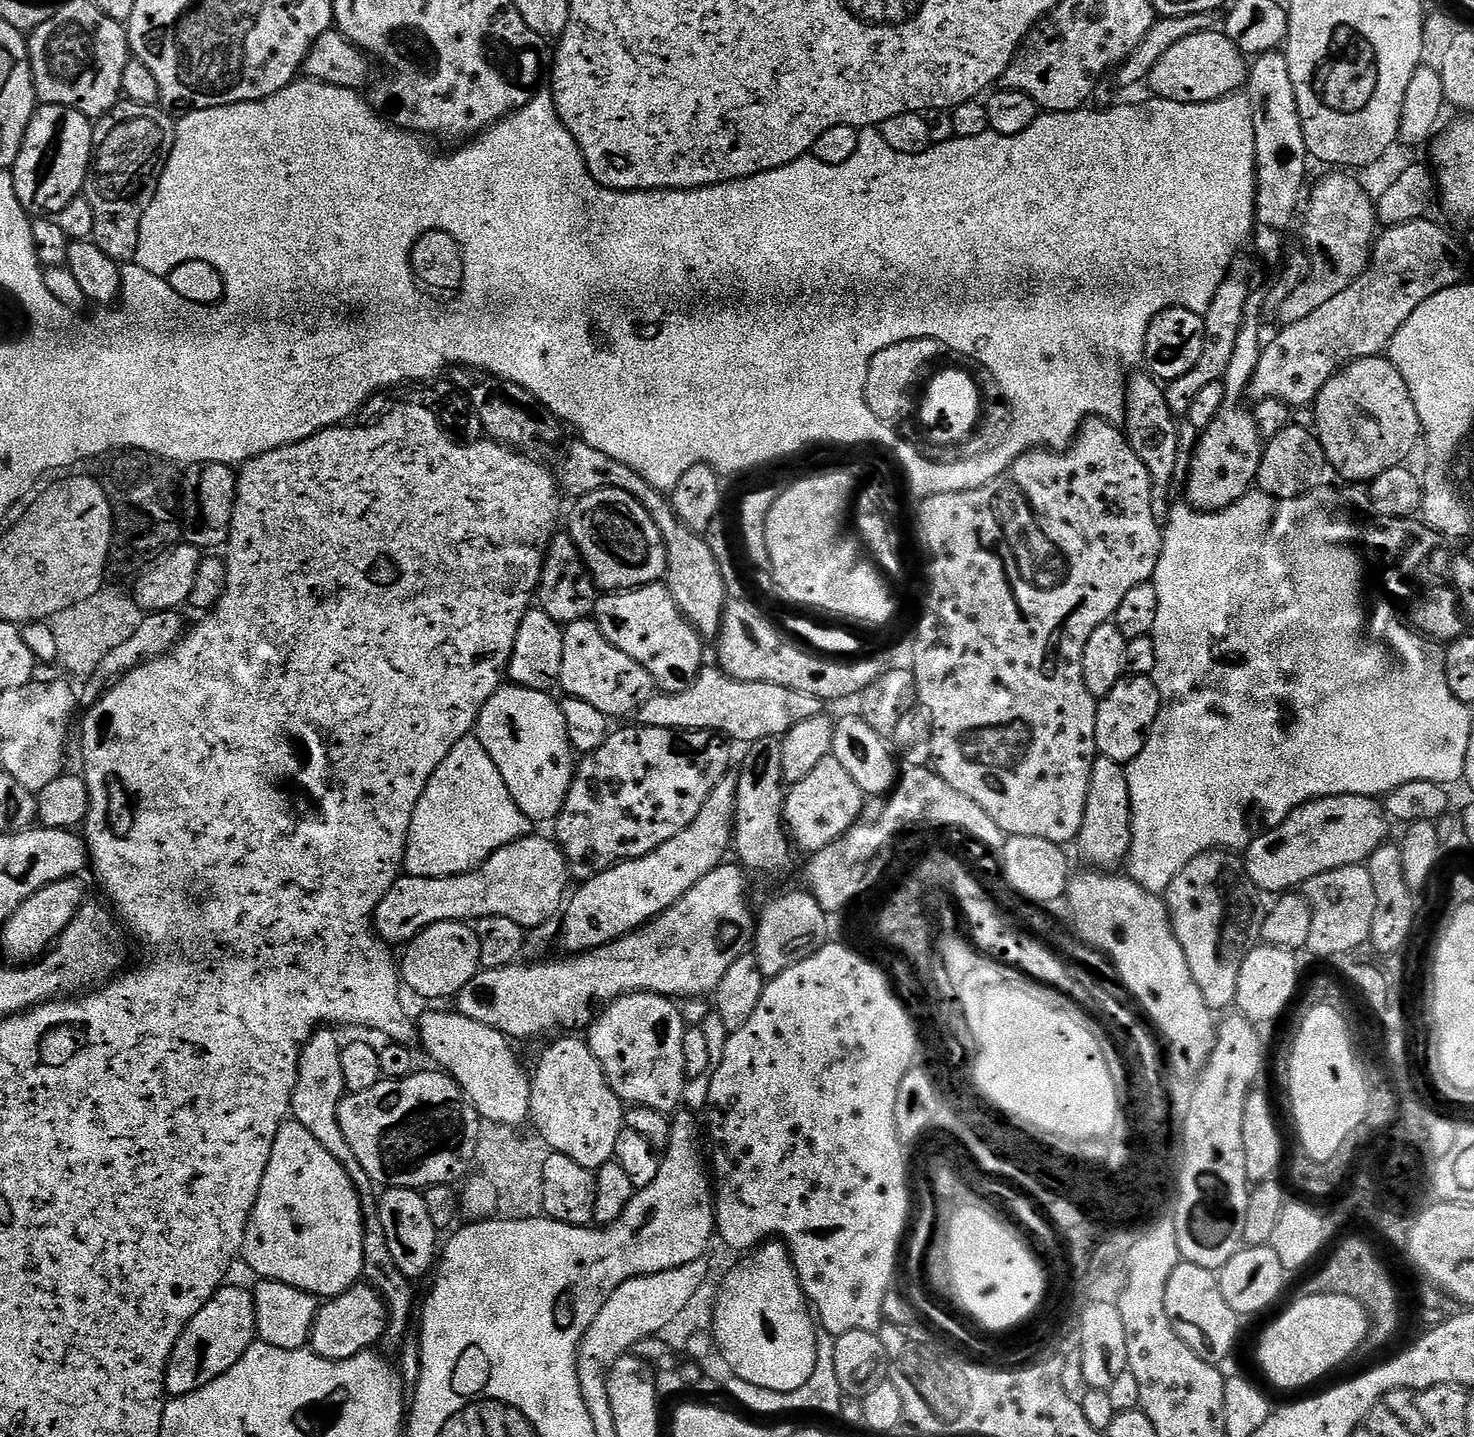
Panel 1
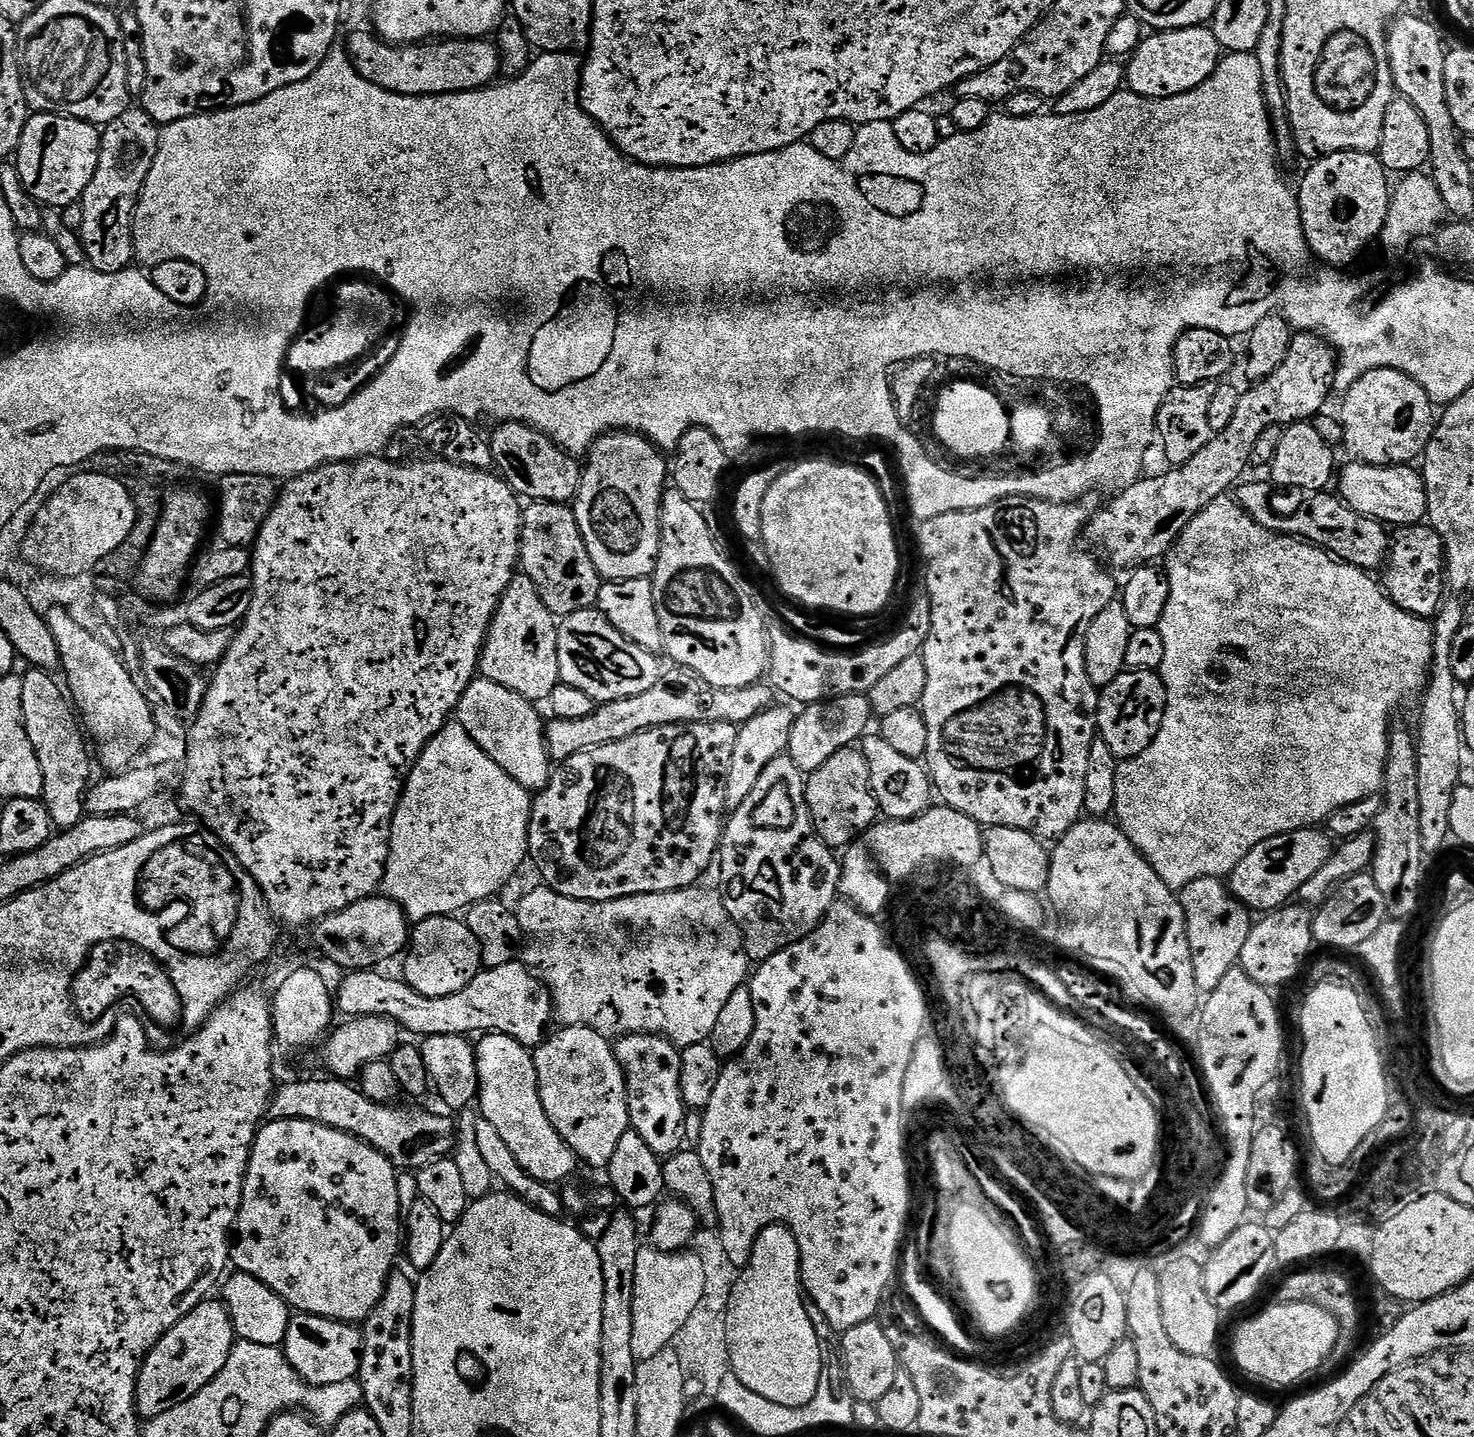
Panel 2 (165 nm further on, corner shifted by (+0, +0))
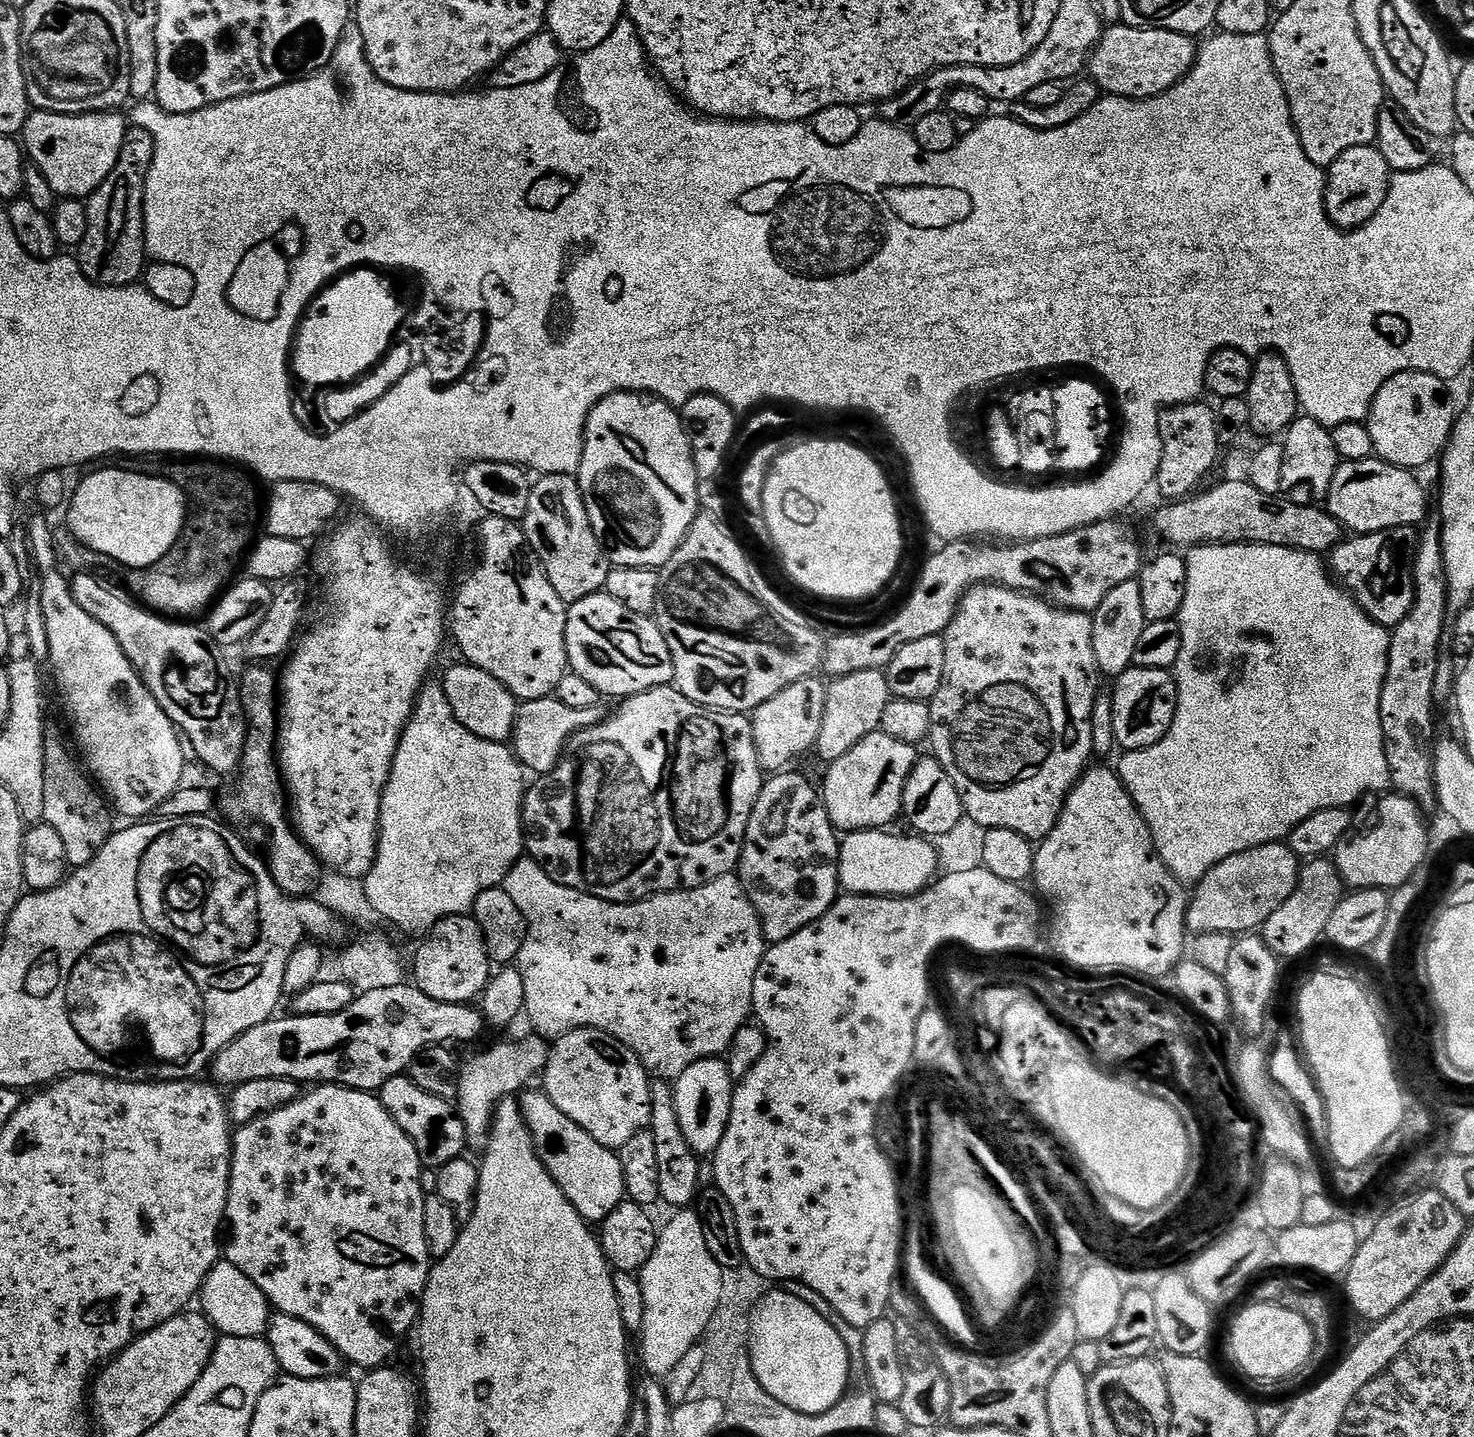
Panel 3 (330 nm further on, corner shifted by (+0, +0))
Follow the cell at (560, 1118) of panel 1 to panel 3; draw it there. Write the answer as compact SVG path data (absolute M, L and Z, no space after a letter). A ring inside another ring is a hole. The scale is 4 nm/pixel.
M576 1028L573 1032L566 1032L562 1036L555 1037L548 1049L548 1061L542 1073L543 1080L542 1091L550 1098L550 1102L554 1102L554 1106L558 1106L558 1110L562 1110L562 1114L566 1114L566 1118L570 1118L570 1122L578 1122L578 1126L582 1126L582 1130L586 1130L586 1134L590 1134L590 1138L594 1138L594 1142L602 1142L602 1146L618 1150L622 1146L626 1146L626 1142L630 1142L630 1138L634 1138L634 1134L638 1134L648 1128L650 1114L652 1113L653 1086L650 1073L644 1067L644 1063L638 1058L638 1054L634 1054L634 1050L630 1050L622 1042L618 1042L610 1034L606 1034L602 1030Z

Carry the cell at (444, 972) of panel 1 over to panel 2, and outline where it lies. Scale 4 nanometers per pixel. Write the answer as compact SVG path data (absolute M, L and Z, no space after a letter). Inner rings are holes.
M431 916L419 921L410 932L412 952L412 976L410 983L427 996L458 994L485 967L484 947L468 928L463 919L456 916Z

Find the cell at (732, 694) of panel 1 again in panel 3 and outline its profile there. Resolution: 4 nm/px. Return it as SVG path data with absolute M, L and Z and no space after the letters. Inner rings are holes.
M552 696L523 701L516 710L516 729L512 731L511 739L517 760L529 773L536 772L532 774L537 777L553 772L574 733L600 724L606 719L606 712L602 709L603 707L597 706L590 710L573 710Z

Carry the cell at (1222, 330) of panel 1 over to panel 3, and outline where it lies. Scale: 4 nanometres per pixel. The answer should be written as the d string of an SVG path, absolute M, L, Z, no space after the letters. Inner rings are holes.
M1193 402L1163 409L1160 413L1160 465L1155 491L1160 491L1168 502L1193 495L1211 474L1220 451L1222 445L1216 429L1216 414L1211 407L1207 408L1204 402Z

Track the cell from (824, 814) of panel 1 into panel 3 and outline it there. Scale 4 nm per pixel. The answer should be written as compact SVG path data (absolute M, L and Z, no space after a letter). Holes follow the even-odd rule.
M877 730L862 738L854 750L846 750L842 758L831 761L824 776L822 795L832 825L847 834L884 830L896 819L899 821L904 806L904 787L918 759L916 752L917 745L898 742L898 738L890 738L890 734Z

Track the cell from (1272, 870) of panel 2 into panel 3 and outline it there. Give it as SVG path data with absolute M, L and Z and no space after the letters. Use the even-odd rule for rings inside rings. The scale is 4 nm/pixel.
M1287 843L1263 844L1218 862L1210 874L1191 889L1187 931L1206 934L1252 934L1263 929L1266 918L1290 898L1300 877L1301 861Z

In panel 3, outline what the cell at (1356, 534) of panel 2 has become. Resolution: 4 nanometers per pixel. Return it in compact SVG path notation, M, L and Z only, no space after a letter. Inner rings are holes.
M1244 478L1224 480L1207 488L1185 499L1165 503L1165 508L1153 514L1152 524L1168 546L1180 549L1192 548L1195 544L1269 544L1328 554L1341 543L1342 526L1323 507L1295 504L1280 496L1262 494L1262 490L1257 490Z

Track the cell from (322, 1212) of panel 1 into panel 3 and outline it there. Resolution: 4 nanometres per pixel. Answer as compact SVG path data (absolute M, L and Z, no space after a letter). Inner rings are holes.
M321 1084L313 1087L313 1092L305 1091L294 1102L290 1102L286 1106L282 1106L278 1110L268 1112L264 1116L260 1116L254 1122L249 1124L241 1124L235 1129L232 1137L232 1177L228 1183L228 1210L227 1219L232 1220L232 1241L226 1244L226 1260L227 1263L238 1266L238 1270L242 1270L242 1274L246 1274L246 1278L250 1278L250 1282L254 1282L254 1286L258 1286L258 1290L262 1290L262 1294L267 1298L269 1305L277 1313L285 1316L293 1316L302 1322L309 1324L314 1330L318 1330L322 1335L340 1351L341 1357L345 1361L348 1360L352 1364L357 1364L360 1370L371 1370L389 1363L388 1360L400 1348L400 1343L404 1340L404 1335L408 1331L417 1327L420 1319L420 1299L424 1296L426 1290L426 1282L428 1276L432 1272L433 1259L430 1254L430 1246L426 1242L426 1210L424 1209L424 1197L426 1189L424 1189L424 1180L420 1177L422 1173L422 1161L418 1150L414 1146L414 1142L404 1133L402 1126L398 1126L398 1122L394 1122L394 1118L390 1118L390 1110L386 1110L386 1106L382 1106L379 1095L374 1092L363 1092L362 1090L354 1090L353 1088L344 1088L341 1084Z

